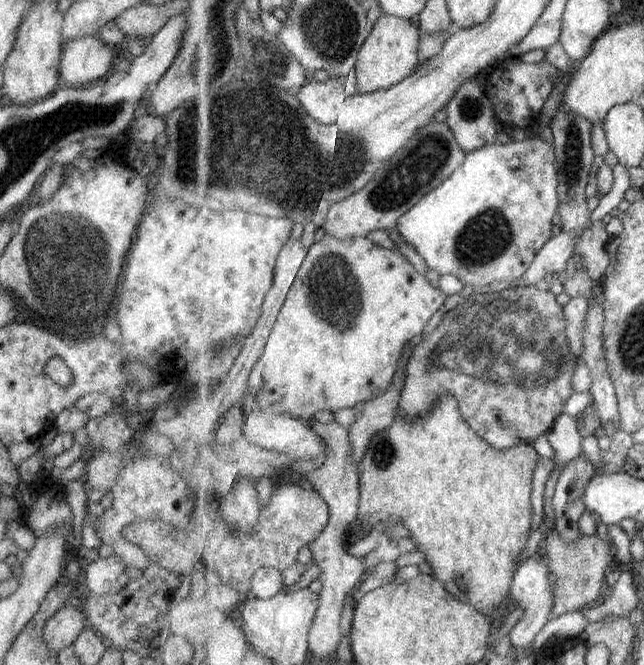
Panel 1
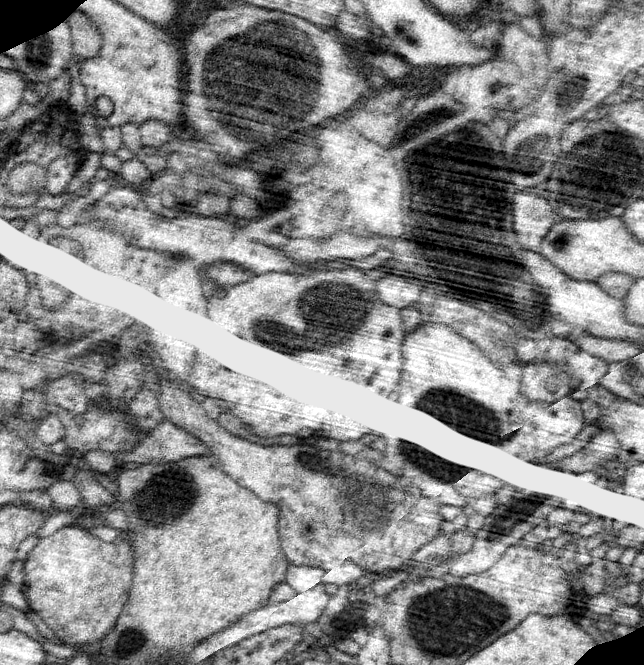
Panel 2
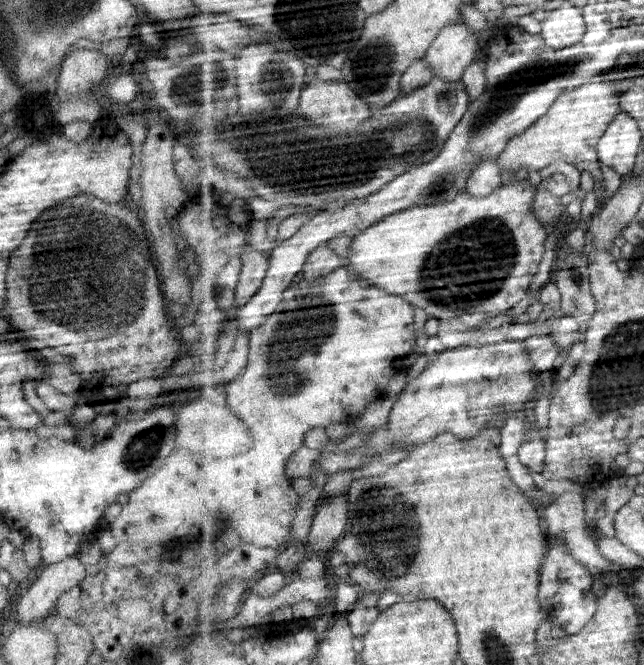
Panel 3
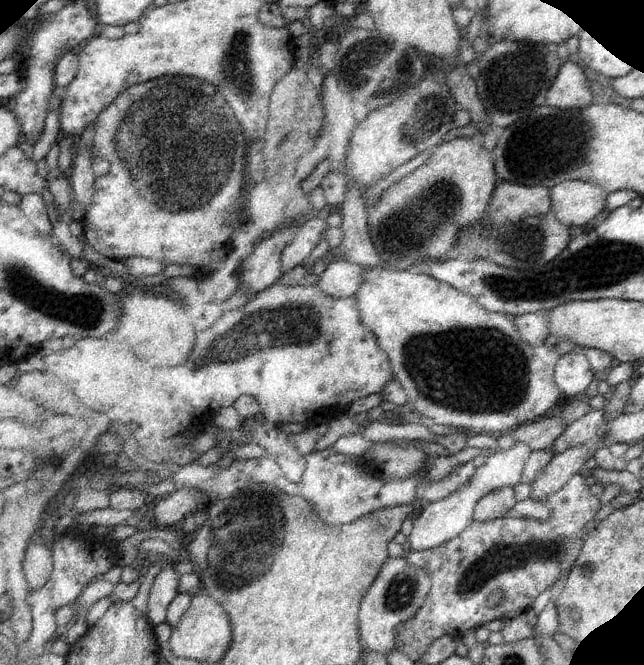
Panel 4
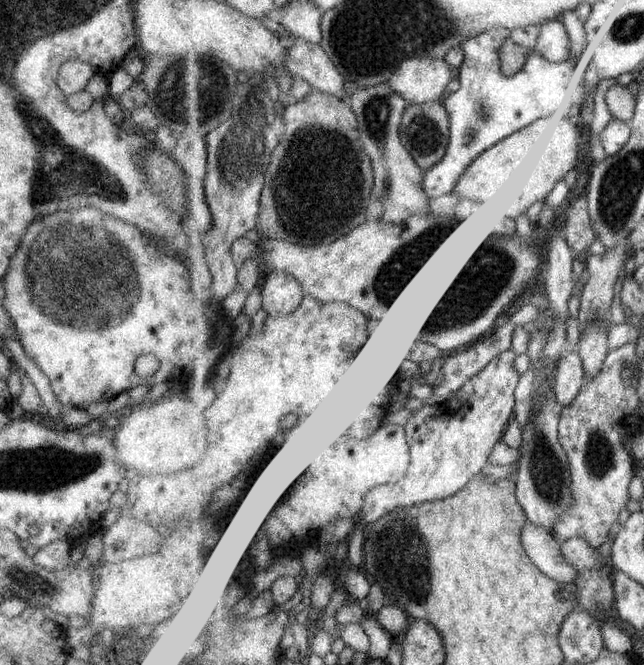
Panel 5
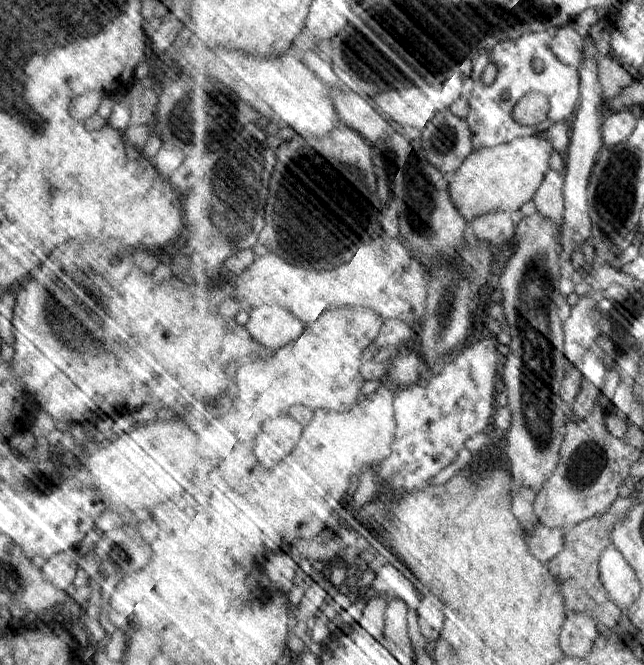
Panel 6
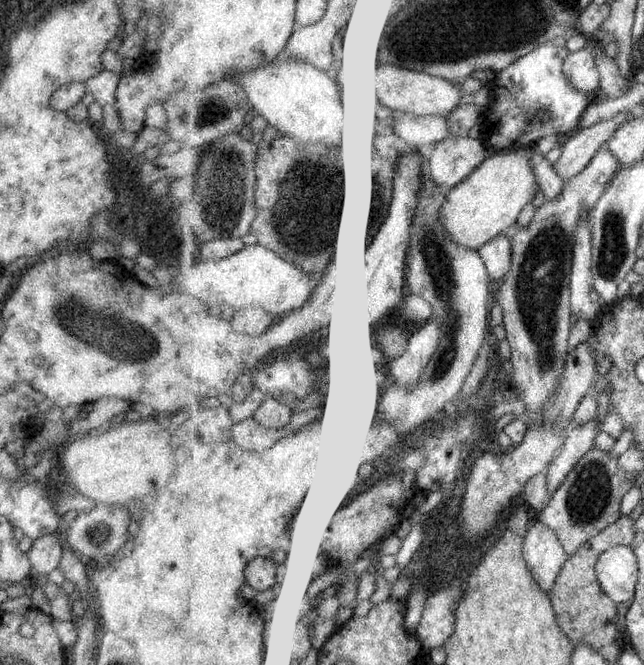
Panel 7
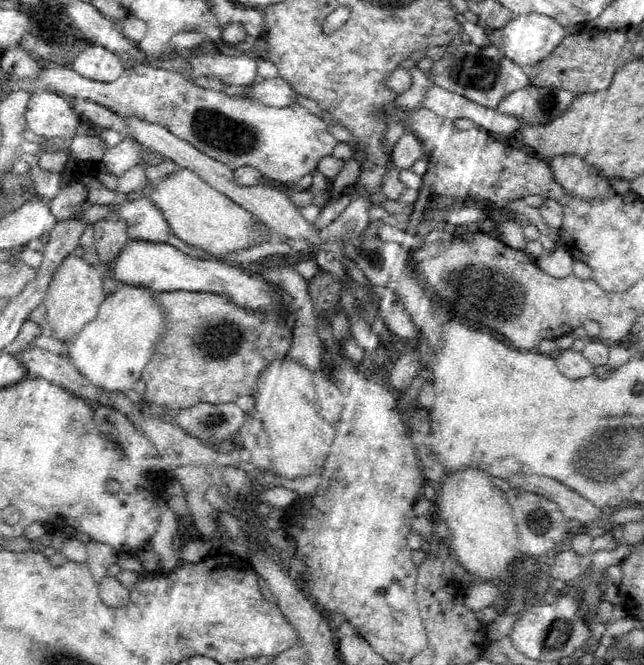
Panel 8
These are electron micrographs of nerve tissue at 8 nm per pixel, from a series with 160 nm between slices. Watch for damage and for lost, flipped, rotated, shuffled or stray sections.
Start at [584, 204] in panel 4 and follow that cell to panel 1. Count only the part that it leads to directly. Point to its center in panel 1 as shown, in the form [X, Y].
[472, 3]

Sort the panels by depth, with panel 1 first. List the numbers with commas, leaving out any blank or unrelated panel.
1, 2, 3, 4, 5, 6, 7, 8

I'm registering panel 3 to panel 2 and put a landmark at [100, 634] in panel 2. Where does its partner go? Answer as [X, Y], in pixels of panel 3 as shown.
[468, 645]

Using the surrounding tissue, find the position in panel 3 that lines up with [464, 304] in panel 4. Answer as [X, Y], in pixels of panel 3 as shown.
[416, 222]

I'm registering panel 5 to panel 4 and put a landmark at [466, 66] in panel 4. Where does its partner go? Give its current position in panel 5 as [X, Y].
[255, 25]

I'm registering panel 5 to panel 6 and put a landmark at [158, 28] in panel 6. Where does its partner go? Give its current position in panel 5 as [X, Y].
[149, 8]

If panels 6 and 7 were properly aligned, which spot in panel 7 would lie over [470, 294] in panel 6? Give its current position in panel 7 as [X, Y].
[479, 307]

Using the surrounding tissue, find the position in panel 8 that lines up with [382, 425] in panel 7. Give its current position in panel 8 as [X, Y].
[407, 289]

